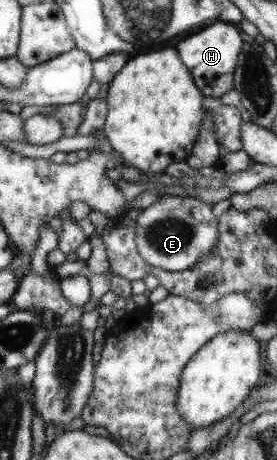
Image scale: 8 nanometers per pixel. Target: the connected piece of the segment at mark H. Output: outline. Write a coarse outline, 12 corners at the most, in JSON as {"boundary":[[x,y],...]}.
{"boundary":[[219,22],[176,48],[204,96],[235,87],[244,43]]}

